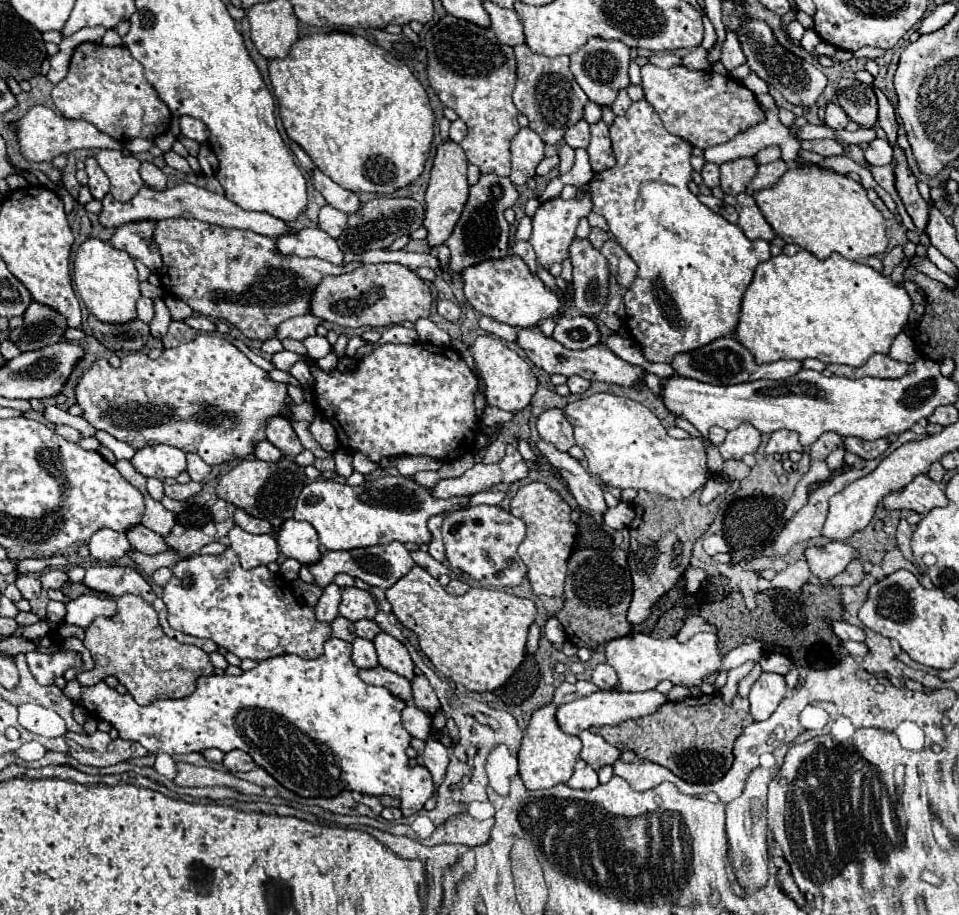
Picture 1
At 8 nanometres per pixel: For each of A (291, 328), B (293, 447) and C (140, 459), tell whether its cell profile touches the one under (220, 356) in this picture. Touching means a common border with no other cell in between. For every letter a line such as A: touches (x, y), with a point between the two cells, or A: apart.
A: apart
B: touches (268, 421)
C: touches (163, 443)

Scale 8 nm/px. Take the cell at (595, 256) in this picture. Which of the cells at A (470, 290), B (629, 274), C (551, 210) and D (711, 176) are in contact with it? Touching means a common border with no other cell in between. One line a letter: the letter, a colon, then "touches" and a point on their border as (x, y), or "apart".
A: touches (572, 291)
B: touches (605, 259)
C: touches (569, 246)
D: apart

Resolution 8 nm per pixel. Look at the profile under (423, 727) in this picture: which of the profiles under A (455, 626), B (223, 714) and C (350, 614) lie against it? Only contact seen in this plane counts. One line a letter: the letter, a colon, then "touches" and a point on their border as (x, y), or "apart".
A: apart
B: touches (403, 724)
C: apart

